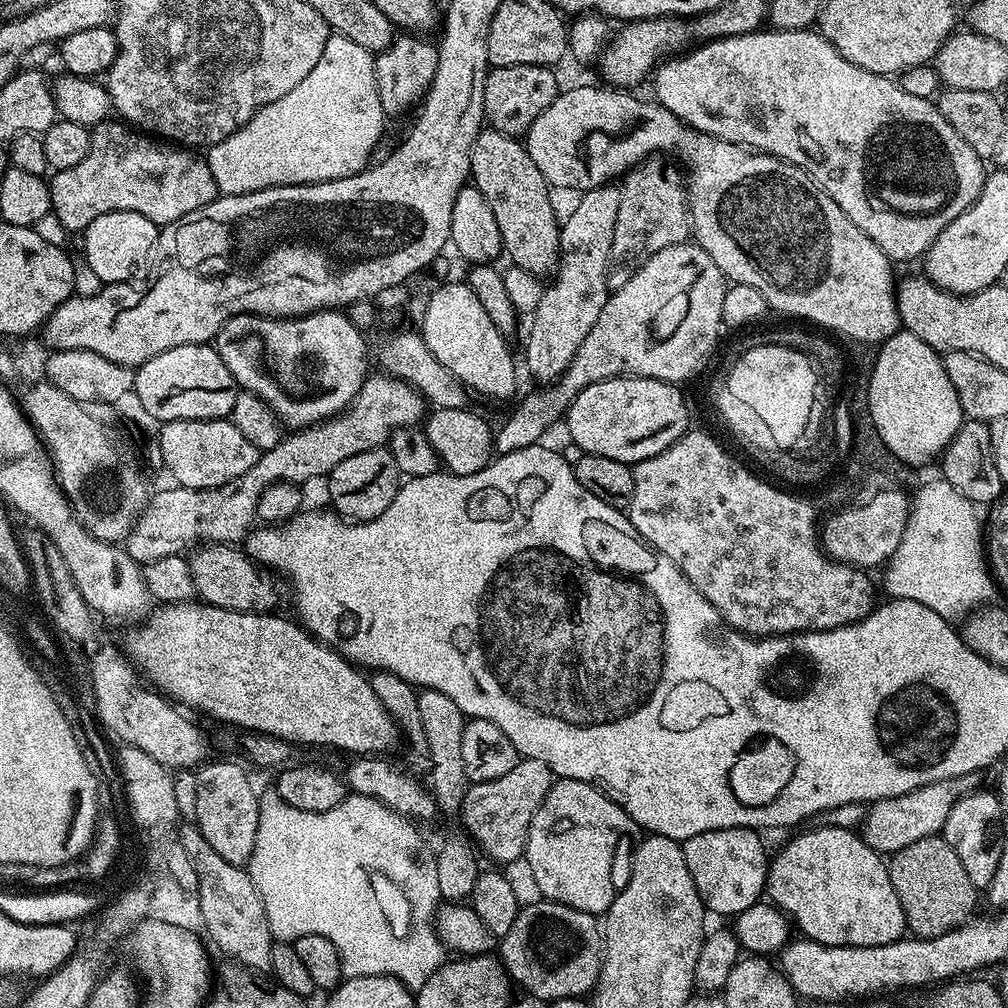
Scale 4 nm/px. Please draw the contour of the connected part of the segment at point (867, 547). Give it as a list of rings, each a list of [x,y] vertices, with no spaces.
[[[888,492],[888,496],[876,496],[876,500],[868,504],[868,508],[844,512],[844,516],[836,516],[832,524],[822,524],[822,547],[839,564],[849,564],[865,570],[876,567],[879,569],[887,565],[888,560],[898,550],[902,536],[906,534],[909,513],[908,492],[902,496],[896,496],[896,492]]]

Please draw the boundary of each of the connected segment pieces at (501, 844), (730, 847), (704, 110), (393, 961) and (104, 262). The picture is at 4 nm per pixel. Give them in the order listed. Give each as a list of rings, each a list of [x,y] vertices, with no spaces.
[[[522,758],[514,766],[514,770],[510,770],[510,774],[502,774],[502,778],[494,778],[494,782],[472,784],[470,799],[466,804],[467,835],[475,842],[479,851],[484,851],[490,859],[497,860],[500,864],[519,861],[526,850],[530,822],[538,806],[542,806],[553,783],[554,777],[546,762]]]
[[[727,828],[694,834],[694,838],[683,841],[686,866],[709,913],[735,918],[742,910],[761,903],[768,882],[770,852],[764,849],[760,836],[754,828]]]
[[[807,28],[761,30],[721,40],[700,42],[689,47],[683,54],[676,54],[665,59],[655,69],[655,80],[655,103],[670,110],[688,127],[710,134],[719,140],[742,144],[745,148],[777,156],[808,173],[827,196],[834,198],[834,202],[838,202],[838,206],[846,210],[846,218],[850,218],[850,222],[854,222],[854,226],[858,226],[858,230],[862,230],[870,237],[893,262],[912,260],[915,256],[916,259],[923,257],[928,247],[934,242],[934,238],[938,238],[938,234],[942,234],[942,230],[946,230],[946,226],[950,226],[950,222],[954,222],[958,214],[962,214],[968,207],[975,204],[981,190],[984,189],[985,161],[968,145],[966,138],[962,138],[962,134],[958,134],[958,130],[954,130],[954,126],[946,122],[946,118],[932,100],[906,94],[903,86],[893,77],[874,74],[870,70],[862,70],[862,66],[854,66],[854,62],[842,58],[842,54],[838,54],[834,45],[816,30]]]
[[[268,790],[260,796],[260,813],[258,814],[258,830],[254,838],[254,854],[246,865],[246,871],[254,882],[258,894],[264,903],[268,925],[273,937],[280,942],[294,942],[299,936],[306,934],[322,934],[322,938],[330,938],[334,946],[338,946],[338,954],[342,962],[345,977],[350,976],[393,976],[398,978],[406,987],[418,989],[424,985],[426,978],[434,974],[437,961],[441,959],[442,945],[436,934],[436,910],[442,897],[438,886],[438,870],[436,869],[437,853],[428,849],[426,841],[420,837],[415,823],[406,816],[400,816],[390,810],[381,800],[369,796],[345,795],[344,801],[325,812],[298,810],[285,804],[275,790]]]
[[[107,212],[90,222],[82,232],[84,237],[83,261],[98,274],[103,285],[123,284],[140,268],[140,263],[153,255],[158,225],[137,212]]]

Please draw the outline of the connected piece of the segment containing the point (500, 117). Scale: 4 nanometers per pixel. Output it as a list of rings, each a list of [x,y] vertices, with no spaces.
[[[502,66],[492,68],[486,78],[484,87],[484,119],[491,127],[497,128],[499,132],[505,132],[508,136],[517,138],[523,137],[534,126],[534,118],[554,102],[554,98],[559,96],[562,91],[562,84],[556,81],[556,76],[551,67],[542,66]]]

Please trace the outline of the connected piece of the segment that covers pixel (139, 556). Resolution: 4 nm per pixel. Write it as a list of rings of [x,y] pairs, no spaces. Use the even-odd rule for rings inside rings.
[[[372,374],[360,387],[360,393],[352,399],[344,411],[329,420],[322,420],[319,424],[313,424],[307,428],[293,431],[292,436],[285,435],[268,452],[261,452],[258,462],[246,470],[238,478],[226,482],[217,488],[182,488],[171,486],[165,492],[160,492],[149,499],[144,507],[142,515],[136,519],[136,525],[128,531],[126,537],[126,550],[130,558],[134,558],[137,564],[143,566],[150,562],[156,562],[158,558],[178,556],[195,549],[197,546],[207,542],[209,544],[230,544],[235,545],[251,533],[258,517],[258,498],[271,484],[283,482],[304,486],[307,480],[316,480],[327,477],[328,473],[338,466],[338,462],[346,462],[346,458],[354,458],[354,454],[362,454],[362,450],[374,450],[387,445],[388,439],[399,428],[410,428],[419,425],[426,416],[426,401],[424,395],[416,389],[413,384],[405,380],[399,380],[387,374]]]

